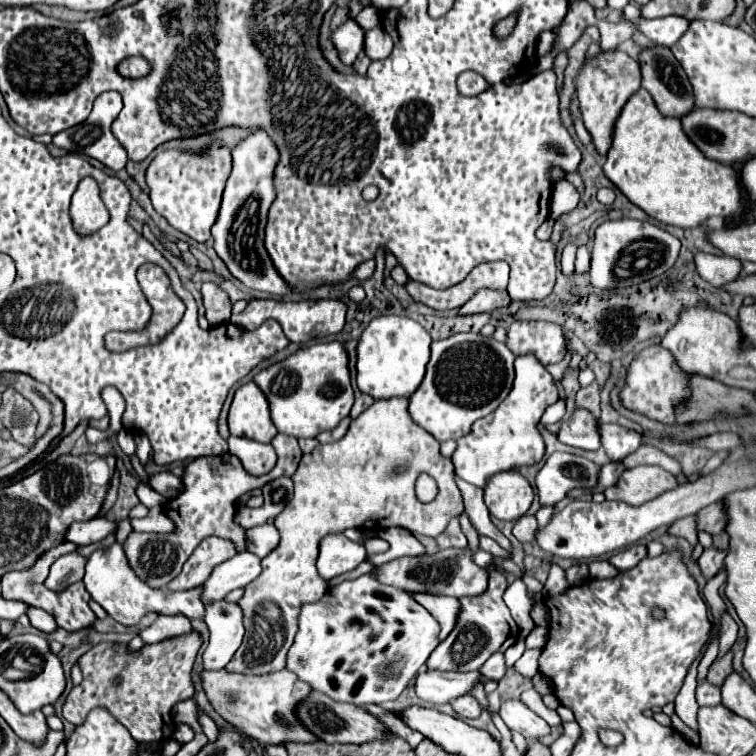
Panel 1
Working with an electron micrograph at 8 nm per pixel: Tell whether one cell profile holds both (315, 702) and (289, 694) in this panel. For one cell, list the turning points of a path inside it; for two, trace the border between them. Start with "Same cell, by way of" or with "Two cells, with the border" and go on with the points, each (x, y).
Two cells, with the border (311, 690), (311, 693), (297, 706), (296, 714), (301, 724), (317, 736), (317, 740)

